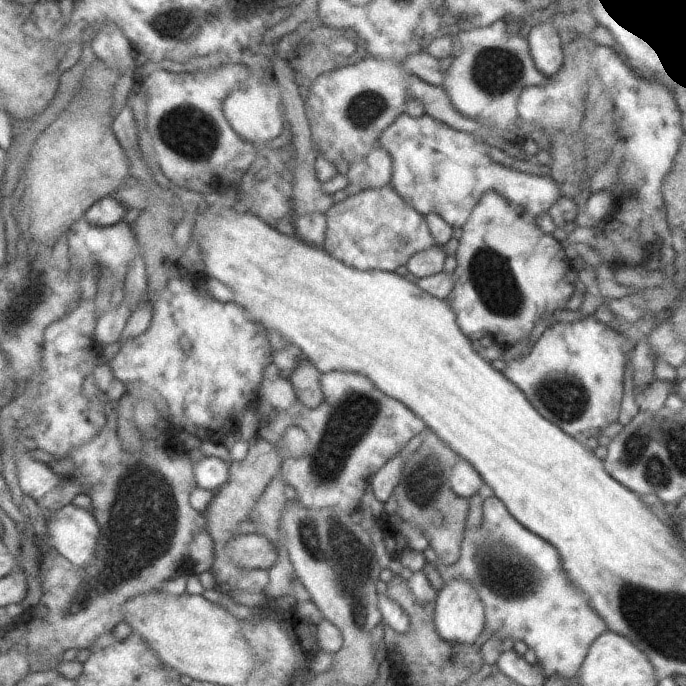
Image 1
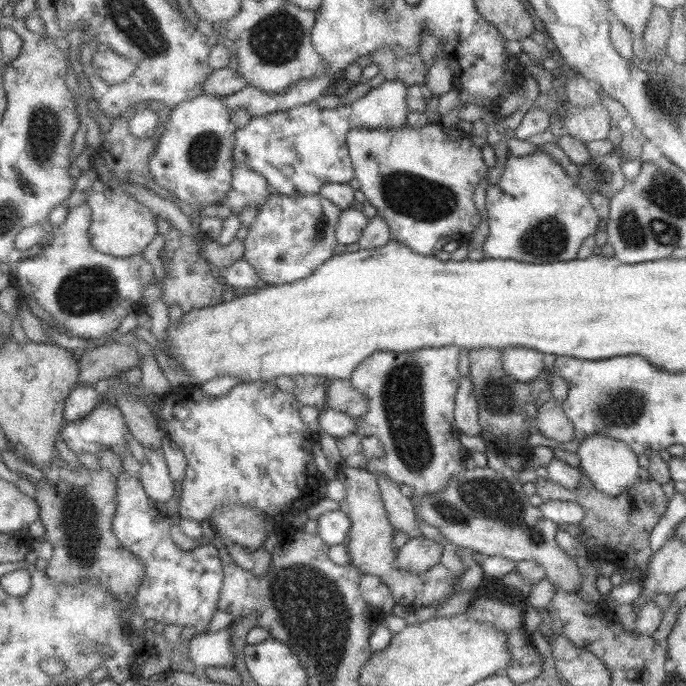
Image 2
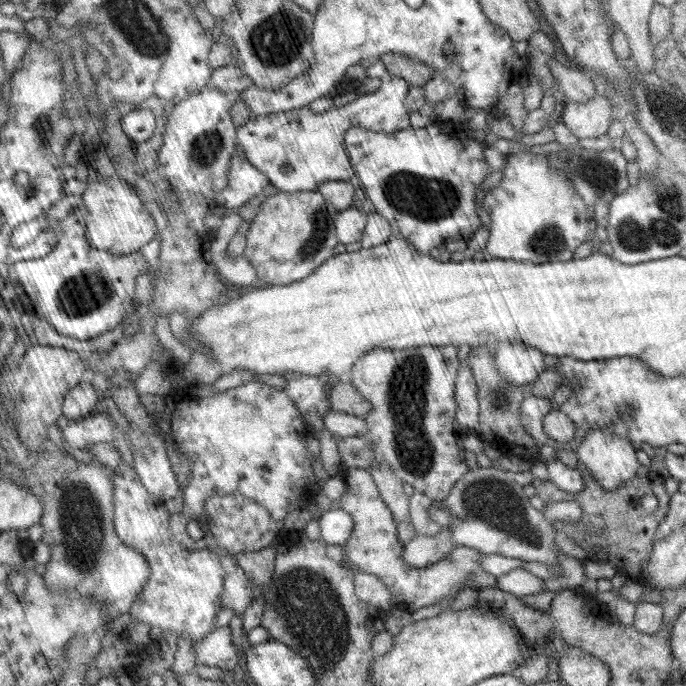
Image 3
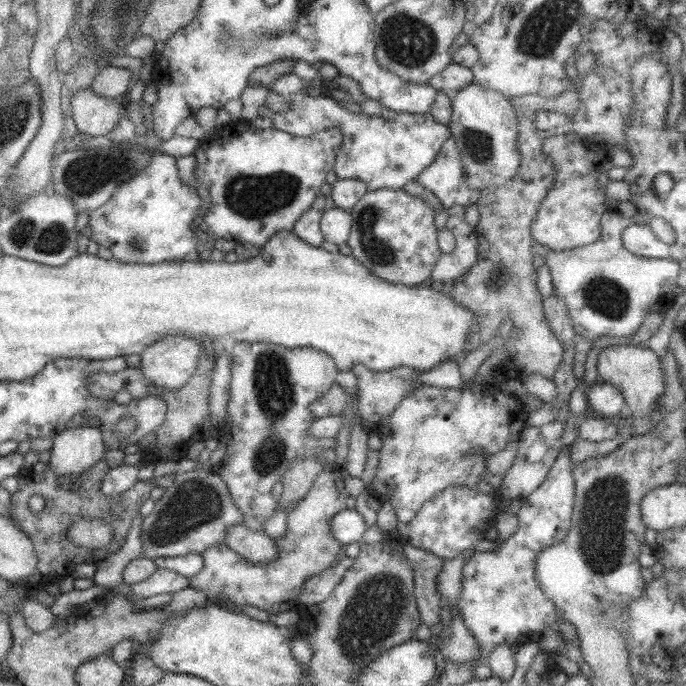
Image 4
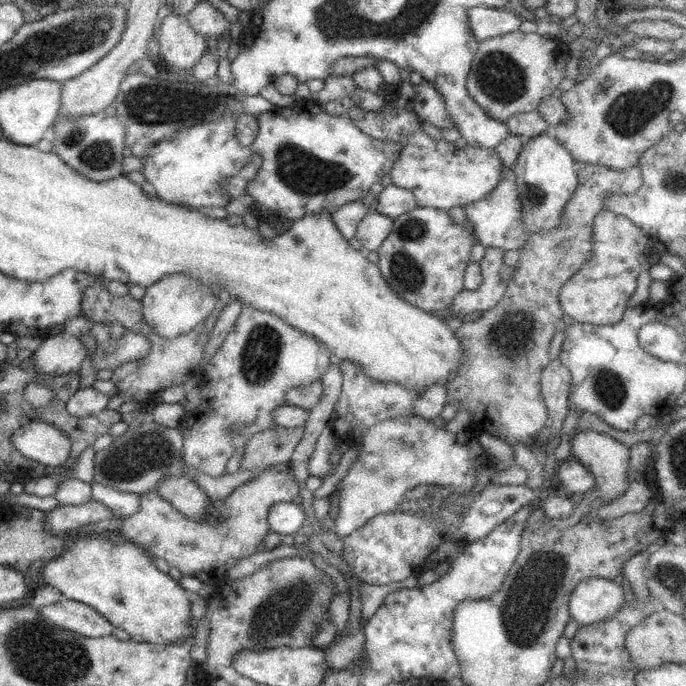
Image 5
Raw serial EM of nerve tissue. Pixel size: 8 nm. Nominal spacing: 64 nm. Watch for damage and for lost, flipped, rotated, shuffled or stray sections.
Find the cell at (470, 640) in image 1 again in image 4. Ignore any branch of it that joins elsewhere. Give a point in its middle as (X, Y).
(76, 450)

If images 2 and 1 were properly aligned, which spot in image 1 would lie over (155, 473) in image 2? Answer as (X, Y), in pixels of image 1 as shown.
(116, 314)

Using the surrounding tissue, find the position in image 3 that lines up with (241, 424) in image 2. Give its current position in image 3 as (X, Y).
(241, 424)

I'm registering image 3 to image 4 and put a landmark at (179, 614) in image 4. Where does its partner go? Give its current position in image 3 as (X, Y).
(506, 614)

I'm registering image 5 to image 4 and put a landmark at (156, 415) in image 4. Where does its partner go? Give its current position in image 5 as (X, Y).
(143, 352)

